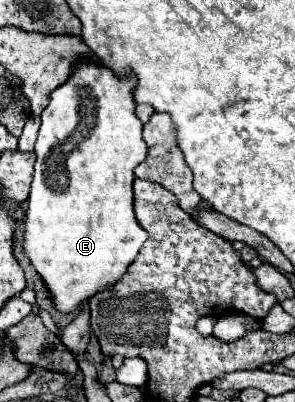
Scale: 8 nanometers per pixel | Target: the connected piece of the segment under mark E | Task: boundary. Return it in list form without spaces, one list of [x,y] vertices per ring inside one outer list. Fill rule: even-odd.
[[[83,61],[75,67],[71,79],[51,93],[51,101],[41,115],[41,129],[39,129],[39,137],[37,137],[37,143],[35,143],[35,155],[37,155],[35,175],[33,175],[31,193],[29,193],[27,211],[25,211],[25,221],[23,221],[23,225],[25,225],[23,253],[29,257],[35,273],[41,277],[45,289],[49,291],[53,307],[63,315],[79,309],[89,297],[105,291],[107,287],[113,287],[125,275],[127,267],[135,261],[141,245],[149,237],[147,231],[139,225],[139,221],[135,219],[135,213],[133,213],[133,181],[135,181],[133,169],[147,157],[147,145],[143,143],[143,137],[141,137],[143,123],[135,115],[135,99],[133,99],[133,93],[131,93],[133,87],[135,87],[135,79],[119,79],[119,77],[115,77],[115,73],[111,69],[103,67],[101,63]]]

